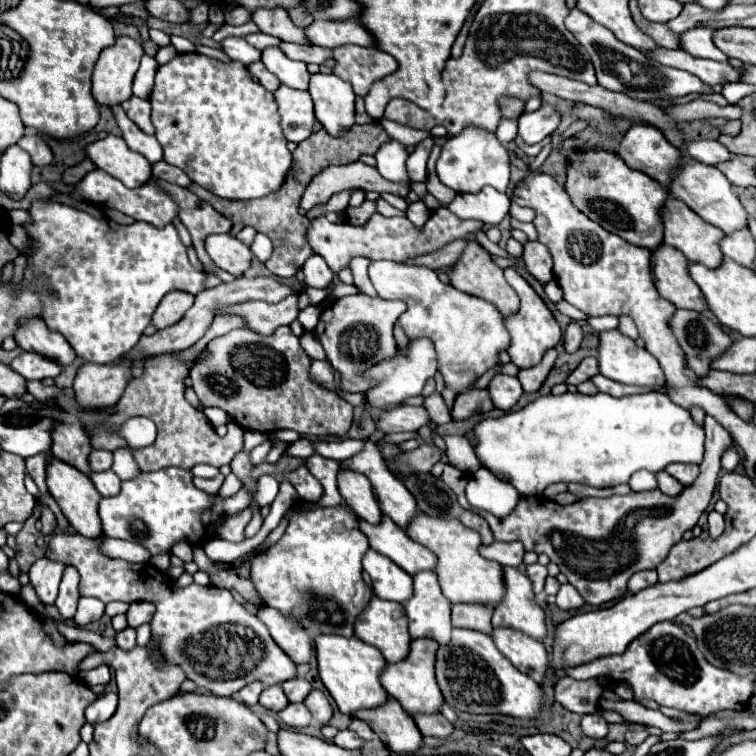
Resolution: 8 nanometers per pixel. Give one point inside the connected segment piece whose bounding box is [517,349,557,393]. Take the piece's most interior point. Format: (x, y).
(531, 379)

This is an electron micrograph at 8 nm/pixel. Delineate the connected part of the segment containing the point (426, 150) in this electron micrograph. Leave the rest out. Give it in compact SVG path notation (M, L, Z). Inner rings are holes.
M427 137L423 143L415 147L415 151L407 159L407 172L411 182L426 181L428 177L427 161L433 147L433 137Z

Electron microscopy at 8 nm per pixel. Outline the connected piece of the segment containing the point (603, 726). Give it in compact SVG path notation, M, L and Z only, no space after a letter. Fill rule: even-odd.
M599 711L593 715L583 715L581 727L583 727L583 733L593 739L601 739L607 735L607 721L601 717Z

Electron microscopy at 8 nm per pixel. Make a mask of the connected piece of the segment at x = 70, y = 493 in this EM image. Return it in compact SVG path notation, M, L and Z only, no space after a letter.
M51 457L49 469L47 469L47 487L49 487L51 497L57 501L57 505L61 505L63 515L69 519L71 527L73 527L79 535L85 535L85 537L89 537L89 539L99 539L99 537L103 537L103 529L101 529L99 513L97 513L101 495L99 495L99 491L95 491L95 485L93 485L93 481L89 479L89 475L77 471L75 467L71 467L71 465L67 465L67 463L55 461L55 459Z

